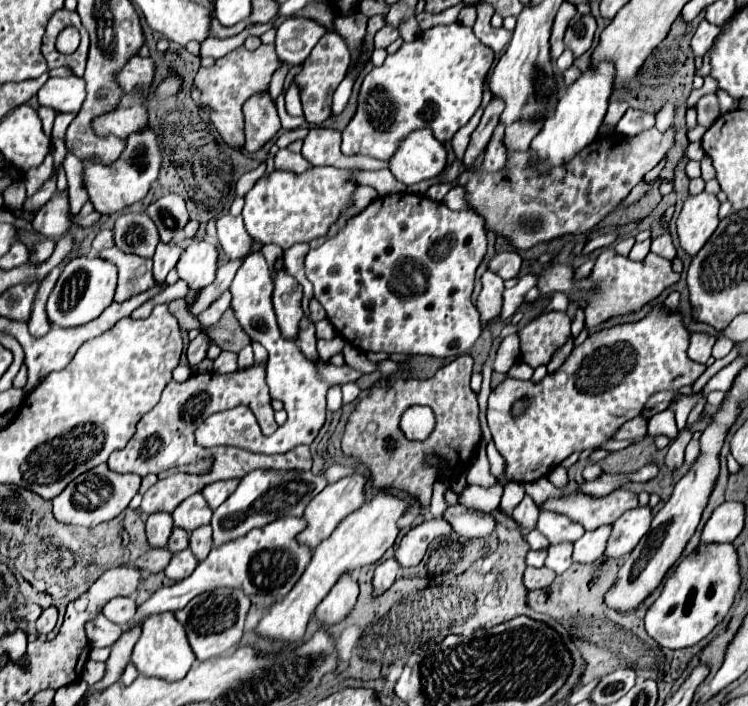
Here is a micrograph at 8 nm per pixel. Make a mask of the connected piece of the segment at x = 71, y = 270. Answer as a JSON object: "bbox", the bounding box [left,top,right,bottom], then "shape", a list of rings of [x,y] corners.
{"bbox":[46,257,116,329],"shape":[[[78,257],[70,261],[60,273],[60,279],[56,281],[46,303],[46,315],[50,325],[68,329],[94,321],[112,303],[114,289],[116,289],[116,267],[112,263],[96,257]]]}

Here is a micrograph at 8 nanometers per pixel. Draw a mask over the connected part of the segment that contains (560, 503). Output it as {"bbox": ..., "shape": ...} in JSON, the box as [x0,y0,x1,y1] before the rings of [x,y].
{"bbox":[544,480,638,531],"shape":[[[570,480],[563,488],[569,492],[564,499],[550,499],[548,505],[544,505],[546,511],[554,511],[560,515],[568,515],[574,521],[582,523],[586,531],[594,531],[602,525],[612,525],[624,511],[638,507],[638,495],[626,489],[618,489],[616,493],[610,493],[608,497],[602,497],[598,501],[588,499],[587,495],[578,493],[578,483]]]}

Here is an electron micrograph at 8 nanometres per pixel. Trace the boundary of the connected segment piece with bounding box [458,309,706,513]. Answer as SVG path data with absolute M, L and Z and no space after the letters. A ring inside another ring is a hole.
M654 309L646 319L638 321L638 323L616 325L612 329L604 329L596 335L590 335L582 345L578 345L570 353L566 363L554 375L546 375L544 381L538 385L534 385L532 381L518 381L518 379L506 377L490 393L488 399L488 427L496 449L504 457L504 463L506 463L506 467L504 467L506 482L496 482L489 488L467 485L458 495L460 505L480 509L484 513L494 513L496 507L500 505L503 488L510 481L528 483L536 477L548 475L568 455L582 452L584 449L596 449L600 443L608 441L616 433L616 429L622 427L622 423L630 421L630 417L634 419L640 415L640 411L644 409L644 403L656 391L680 389L684 385L692 385L706 371L706 365L700 365L700 363L694 363L688 359L688 355L686 355L688 337L690 337L690 333L684 329L680 313L668 315L662 309ZM521 399L528 401L526 409L520 415L514 416L511 411L513 404Z

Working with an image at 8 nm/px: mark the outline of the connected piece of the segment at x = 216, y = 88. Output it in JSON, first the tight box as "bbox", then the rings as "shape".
{"bbox":[194,44,282,149],"shape":[[[261,44],[256,50],[249,51],[242,45],[228,53],[226,57],[218,59],[212,67],[200,69],[194,83],[200,89],[200,105],[210,109],[210,121],[224,139],[224,143],[232,149],[244,147],[244,123],[242,123],[242,105],[246,99],[250,99],[254,93],[266,93],[270,79],[274,71],[282,65],[282,61],[276,55],[275,45]]]}

